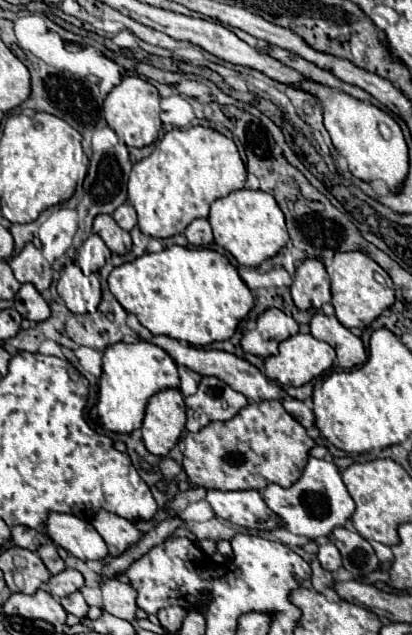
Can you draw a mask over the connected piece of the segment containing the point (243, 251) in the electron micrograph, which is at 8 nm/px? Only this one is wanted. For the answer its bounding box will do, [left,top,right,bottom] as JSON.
[207,189,289,267]

